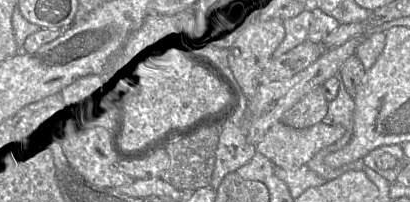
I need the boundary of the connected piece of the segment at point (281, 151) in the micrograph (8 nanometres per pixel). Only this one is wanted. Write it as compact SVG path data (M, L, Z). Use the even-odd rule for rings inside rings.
M279 121L266 132L263 139L256 145L256 150L276 166L285 170L295 170L307 165L318 151L339 141L344 134L345 128L341 125L327 125L321 122L306 129L295 129Z

